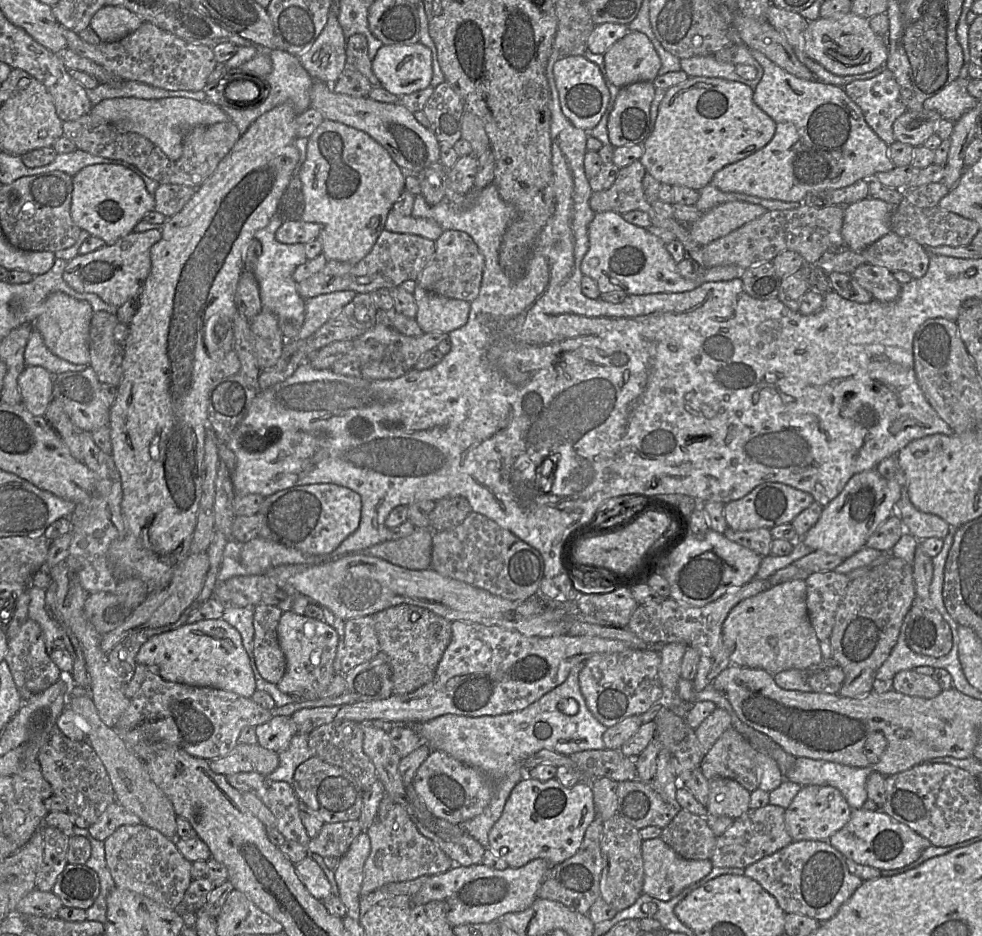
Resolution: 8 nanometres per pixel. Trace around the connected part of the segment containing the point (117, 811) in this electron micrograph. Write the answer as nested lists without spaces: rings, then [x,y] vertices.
[[[114,801],[99,819],[88,828],[88,832],[90,837],[105,841],[119,827],[139,824],[142,824],[142,821],[138,816]]]

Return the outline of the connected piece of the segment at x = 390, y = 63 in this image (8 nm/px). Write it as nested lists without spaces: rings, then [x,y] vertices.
[[[420,42],[384,44],[371,62],[379,85],[398,97],[431,86],[432,52]]]

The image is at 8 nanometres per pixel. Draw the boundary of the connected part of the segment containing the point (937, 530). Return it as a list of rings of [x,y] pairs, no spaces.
[[[903,488],[902,496],[896,504],[897,515],[904,526],[904,533],[918,540],[926,538],[944,539],[951,531],[950,525],[940,517],[916,509],[911,503],[907,491]]]

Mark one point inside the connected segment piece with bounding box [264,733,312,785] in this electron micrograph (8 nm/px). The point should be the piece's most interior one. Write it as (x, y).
(297, 752)

